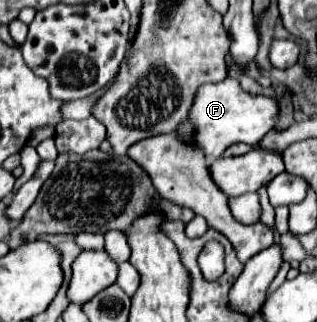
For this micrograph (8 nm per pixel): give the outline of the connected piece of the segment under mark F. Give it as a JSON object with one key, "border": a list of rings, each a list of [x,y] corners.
{"border":[[[227,77],[221,83],[203,85],[189,113],[189,121],[193,121],[193,125],[197,127],[193,141],[195,145],[199,145],[199,149],[203,149],[205,155],[211,157],[221,157],[223,151],[233,143],[255,145],[269,131],[277,127],[277,117],[279,117],[279,103],[275,97],[247,93],[241,89],[239,81],[231,77]]]}

